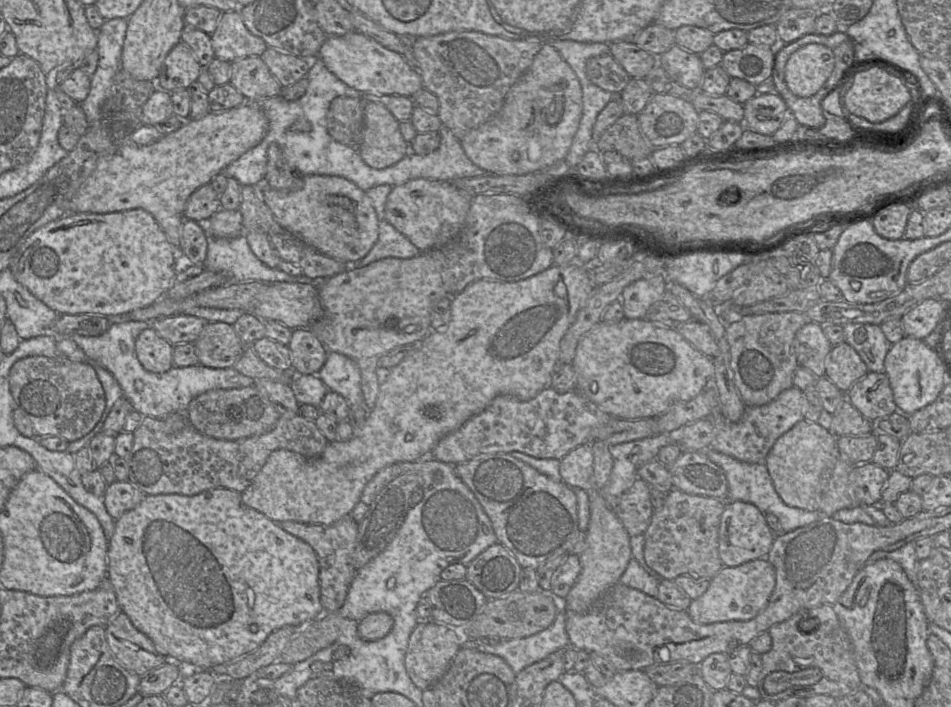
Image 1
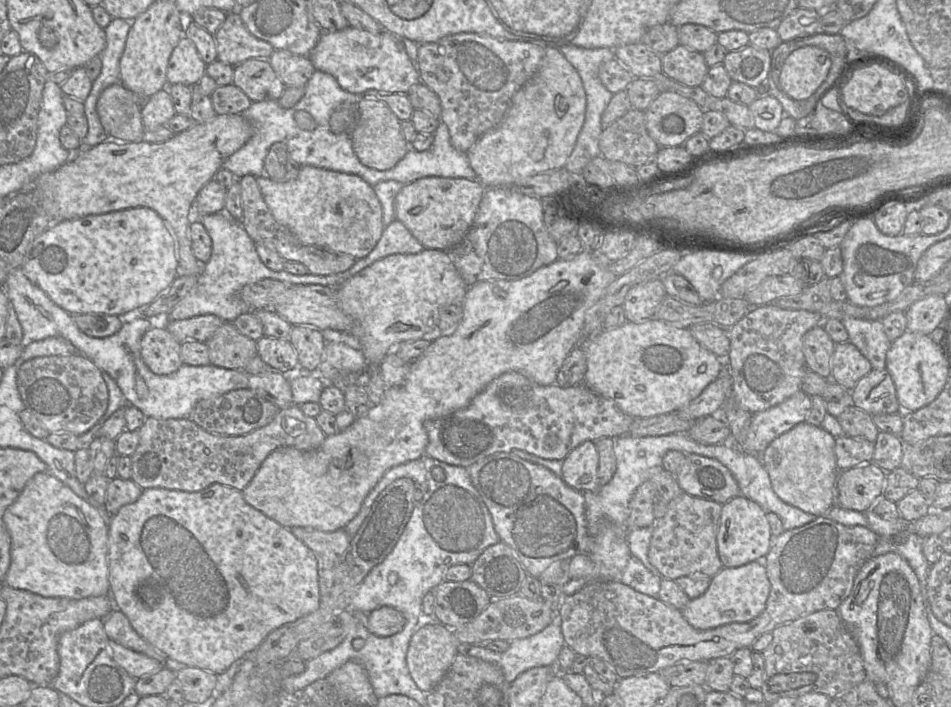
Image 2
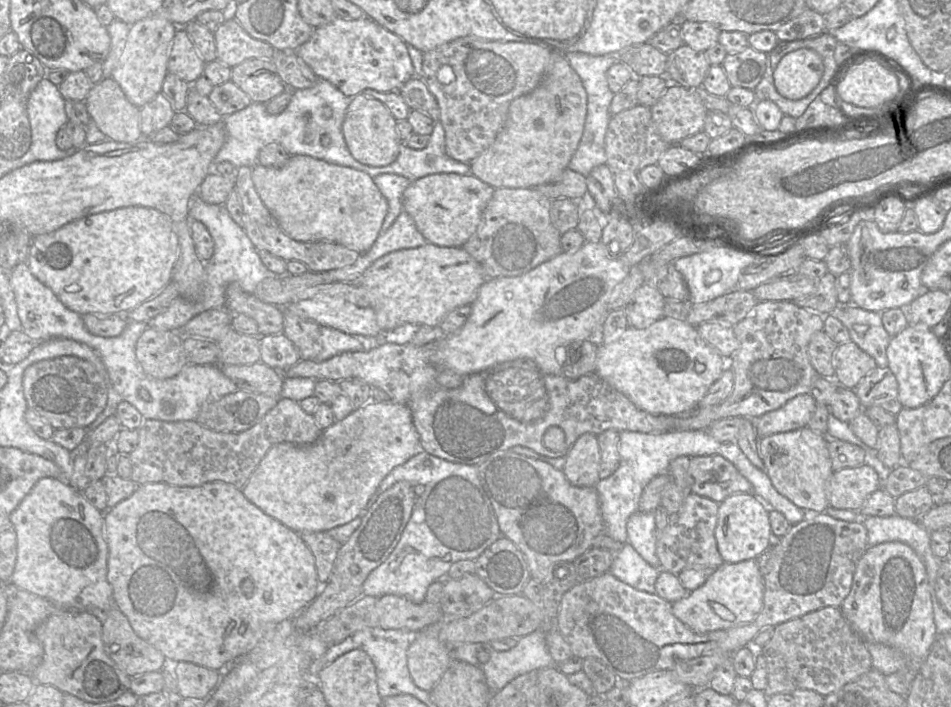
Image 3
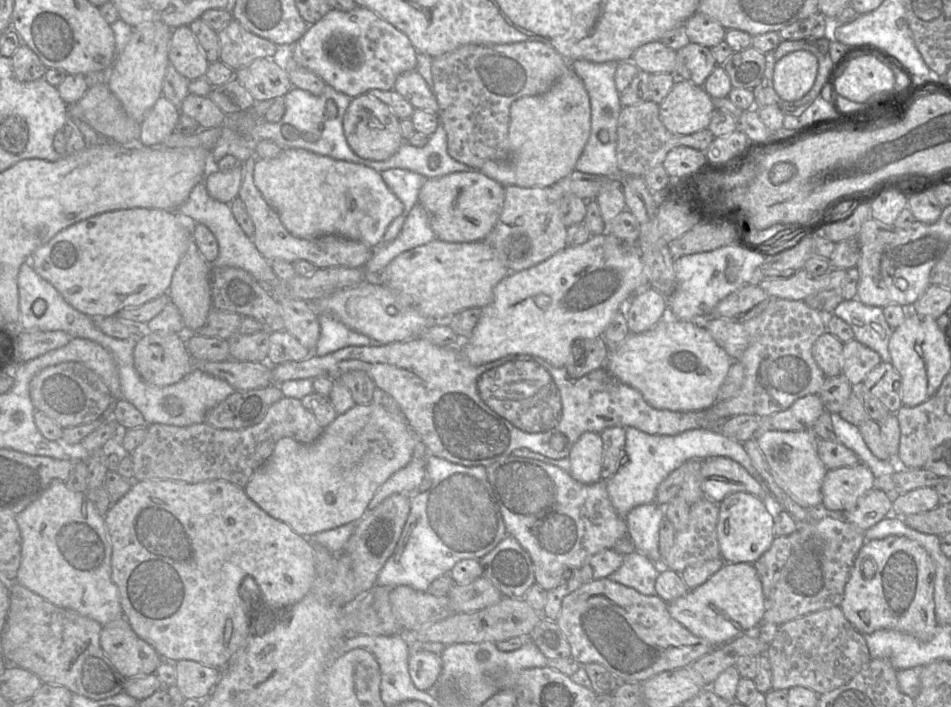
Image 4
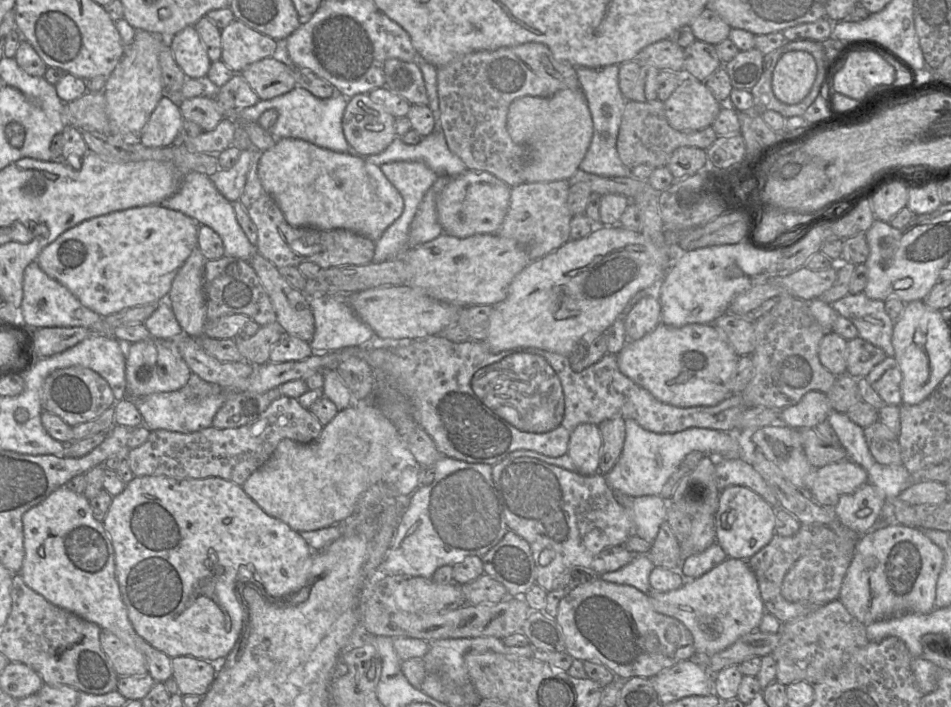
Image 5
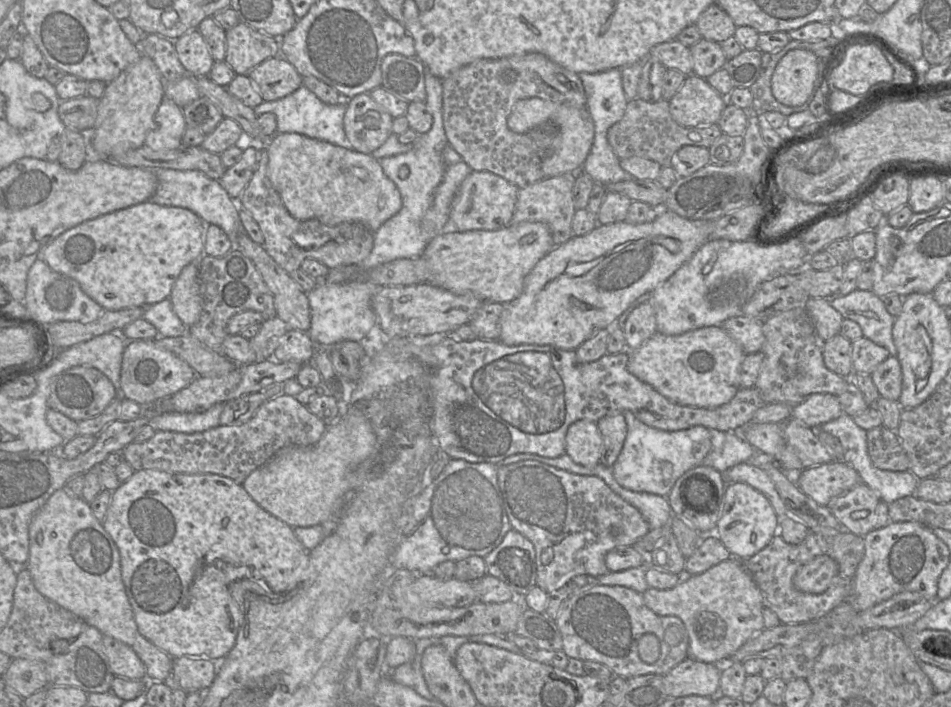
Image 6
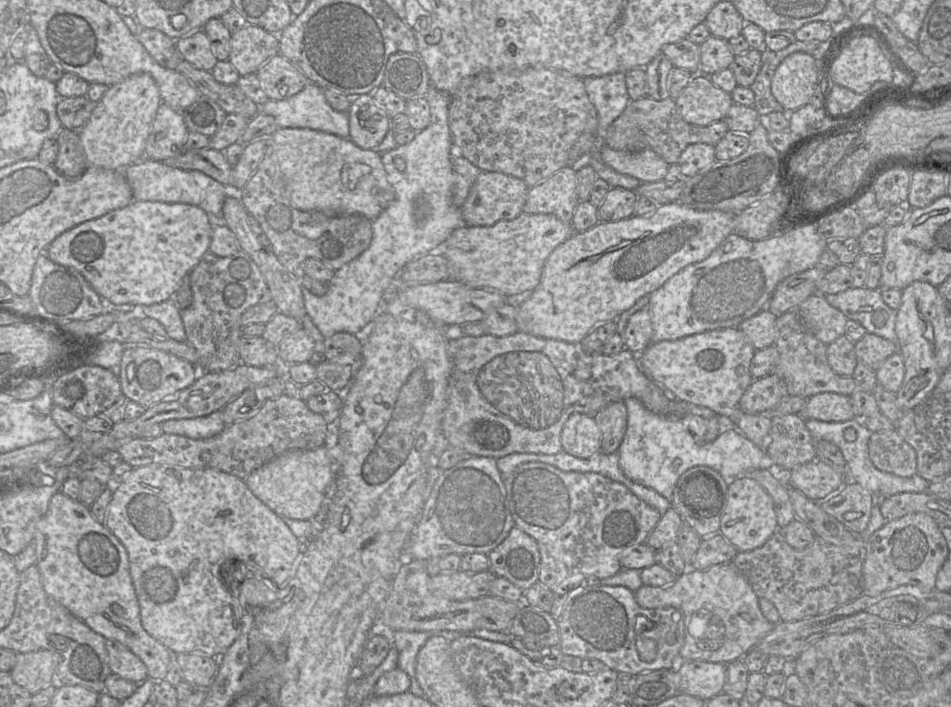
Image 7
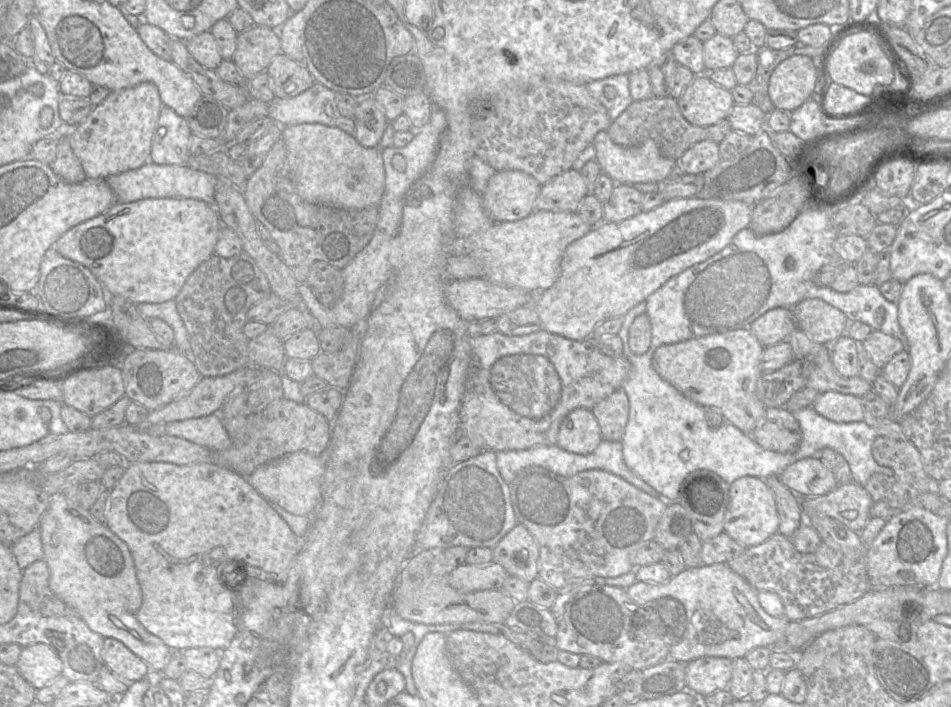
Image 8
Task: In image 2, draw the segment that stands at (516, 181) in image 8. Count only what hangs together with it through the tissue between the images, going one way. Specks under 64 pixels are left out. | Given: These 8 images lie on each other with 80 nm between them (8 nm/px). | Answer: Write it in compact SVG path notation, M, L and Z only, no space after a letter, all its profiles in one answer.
M424 177L404 185L396 195L395 219L401 221L424 248L448 251L470 230L485 190L478 179Z

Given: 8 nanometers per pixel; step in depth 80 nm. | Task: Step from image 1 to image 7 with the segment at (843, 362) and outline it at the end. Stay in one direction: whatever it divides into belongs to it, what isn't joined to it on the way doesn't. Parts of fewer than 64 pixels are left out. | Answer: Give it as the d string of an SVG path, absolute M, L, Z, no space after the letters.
M867 332L855 342L855 352L857 363L863 362L877 371L888 357L897 352L897 347L891 341Z

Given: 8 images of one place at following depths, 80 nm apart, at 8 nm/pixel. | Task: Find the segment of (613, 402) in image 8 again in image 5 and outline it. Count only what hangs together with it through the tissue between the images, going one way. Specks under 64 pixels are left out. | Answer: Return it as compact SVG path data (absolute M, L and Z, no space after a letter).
M613 417L598 425L602 437L599 472L607 474L618 461L624 441L625 422L621 417Z

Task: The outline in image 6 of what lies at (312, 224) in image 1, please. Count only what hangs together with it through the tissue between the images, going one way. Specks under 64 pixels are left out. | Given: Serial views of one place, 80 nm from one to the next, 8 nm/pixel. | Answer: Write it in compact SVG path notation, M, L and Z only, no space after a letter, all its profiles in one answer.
M276 133L267 140L266 145L269 159L267 176L287 211L297 220L317 220L326 226L356 222L375 232L401 210L402 198L399 190L371 154L346 149L298 133Z

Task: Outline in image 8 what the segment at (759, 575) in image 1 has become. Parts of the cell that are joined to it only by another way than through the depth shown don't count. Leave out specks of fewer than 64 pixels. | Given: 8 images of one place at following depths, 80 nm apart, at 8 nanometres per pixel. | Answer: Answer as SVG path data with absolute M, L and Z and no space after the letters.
M726 563L686 568L665 583L637 580L626 592L640 606L665 597L683 604L687 627L683 639L669 650L670 659L683 663L702 657L725 657L734 660L745 657L757 647L773 649L782 639L790 621L784 616L770 616L759 603L758 591Z

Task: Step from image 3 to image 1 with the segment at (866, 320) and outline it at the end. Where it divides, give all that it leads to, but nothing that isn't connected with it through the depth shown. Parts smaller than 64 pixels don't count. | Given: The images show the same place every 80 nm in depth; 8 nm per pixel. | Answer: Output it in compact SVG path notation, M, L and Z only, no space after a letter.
M853 323L843 326L844 341L851 345L868 371L885 373L884 360L891 347L880 325Z

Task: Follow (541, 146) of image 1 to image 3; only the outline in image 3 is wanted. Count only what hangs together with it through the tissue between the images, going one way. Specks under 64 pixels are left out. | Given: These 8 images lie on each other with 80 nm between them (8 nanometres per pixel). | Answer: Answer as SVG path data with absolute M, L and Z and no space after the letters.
M555 52L540 84L530 93L514 99L505 123L494 142L470 162L471 174L496 188L534 188L560 175L575 153L581 140L587 115L587 93L579 75L564 54Z

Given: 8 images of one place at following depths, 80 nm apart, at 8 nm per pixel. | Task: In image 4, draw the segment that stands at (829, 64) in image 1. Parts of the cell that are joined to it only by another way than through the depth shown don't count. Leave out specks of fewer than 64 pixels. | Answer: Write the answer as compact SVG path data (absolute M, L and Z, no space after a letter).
M794 51L776 62L773 87L782 100L796 102L811 90L817 74L817 57L809 51Z

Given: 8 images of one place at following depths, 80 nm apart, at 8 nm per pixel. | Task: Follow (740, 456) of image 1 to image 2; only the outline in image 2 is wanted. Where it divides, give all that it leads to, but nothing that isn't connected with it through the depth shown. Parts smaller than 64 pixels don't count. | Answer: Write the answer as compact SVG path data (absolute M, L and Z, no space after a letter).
M799 390L782 403L752 414L744 442L734 445L745 453L760 455L783 433L805 422L811 409L811 397Z

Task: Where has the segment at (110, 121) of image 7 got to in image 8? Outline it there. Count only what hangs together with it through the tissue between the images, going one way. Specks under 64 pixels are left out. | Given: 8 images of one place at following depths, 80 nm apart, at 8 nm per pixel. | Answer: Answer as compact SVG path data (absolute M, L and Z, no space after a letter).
M142 82L134 87L111 91L69 136L73 152L80 160L87 178L106 179L140 168L150 161L152 140L163 103L158 87Z

